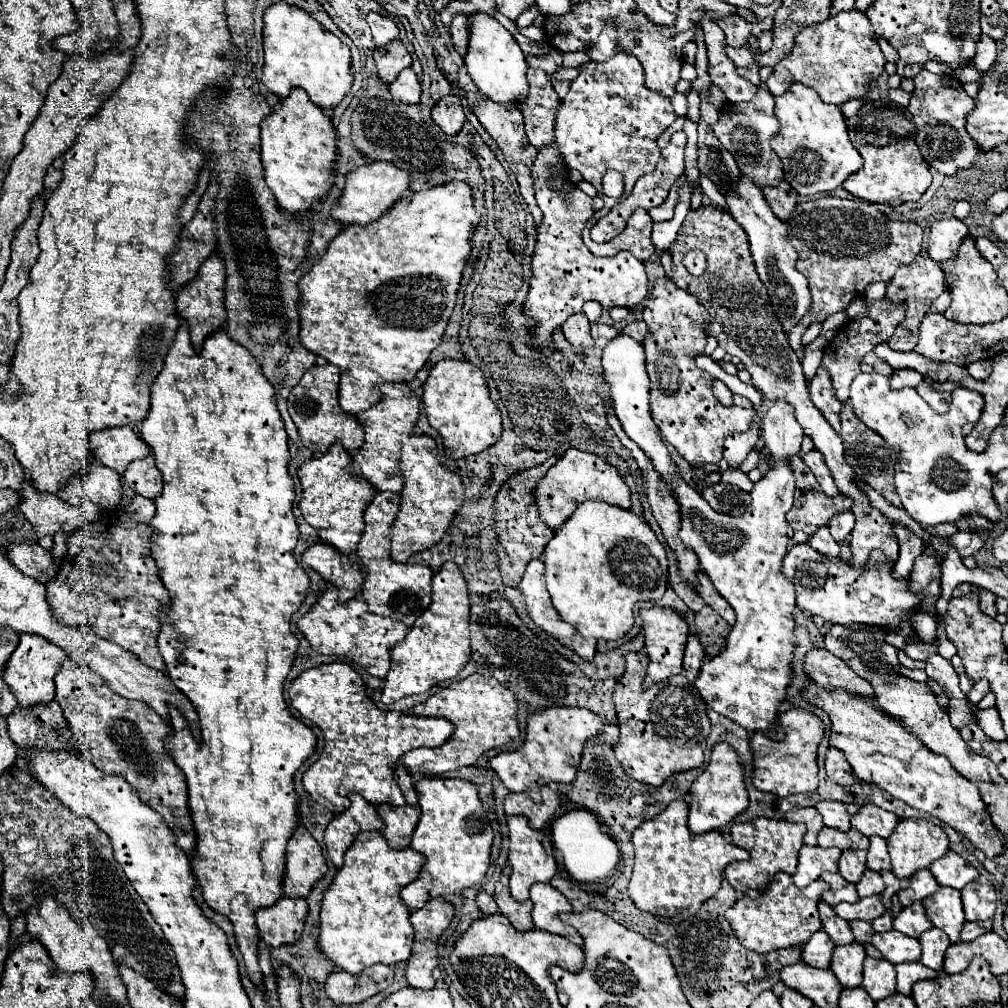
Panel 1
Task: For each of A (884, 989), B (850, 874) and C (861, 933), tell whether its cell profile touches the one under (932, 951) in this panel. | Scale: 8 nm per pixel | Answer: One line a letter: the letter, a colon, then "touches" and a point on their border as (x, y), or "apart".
A: apart
B: apart
C: apart

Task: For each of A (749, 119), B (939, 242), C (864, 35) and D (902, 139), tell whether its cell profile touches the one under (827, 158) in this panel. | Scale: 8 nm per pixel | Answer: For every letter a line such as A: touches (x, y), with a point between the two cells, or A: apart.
A: touches (774, 136)
B: apart
C: touches (812, 89)
D: touches (857, 152)

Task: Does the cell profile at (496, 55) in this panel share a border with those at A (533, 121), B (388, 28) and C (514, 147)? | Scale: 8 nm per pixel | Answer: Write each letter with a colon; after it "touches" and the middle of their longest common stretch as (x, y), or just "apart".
A: touches (528, 87)
B: apart
C: touches (485, 95)

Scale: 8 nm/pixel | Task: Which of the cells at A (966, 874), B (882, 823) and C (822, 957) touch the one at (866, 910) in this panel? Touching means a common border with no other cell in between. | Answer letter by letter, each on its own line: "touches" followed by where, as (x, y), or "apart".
A: apart
B: apart
C: apart

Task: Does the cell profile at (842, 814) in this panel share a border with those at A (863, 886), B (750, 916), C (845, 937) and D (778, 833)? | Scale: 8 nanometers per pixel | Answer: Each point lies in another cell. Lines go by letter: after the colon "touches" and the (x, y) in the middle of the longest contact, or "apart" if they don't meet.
A: apart
B: apart
C: apart
D: apart

